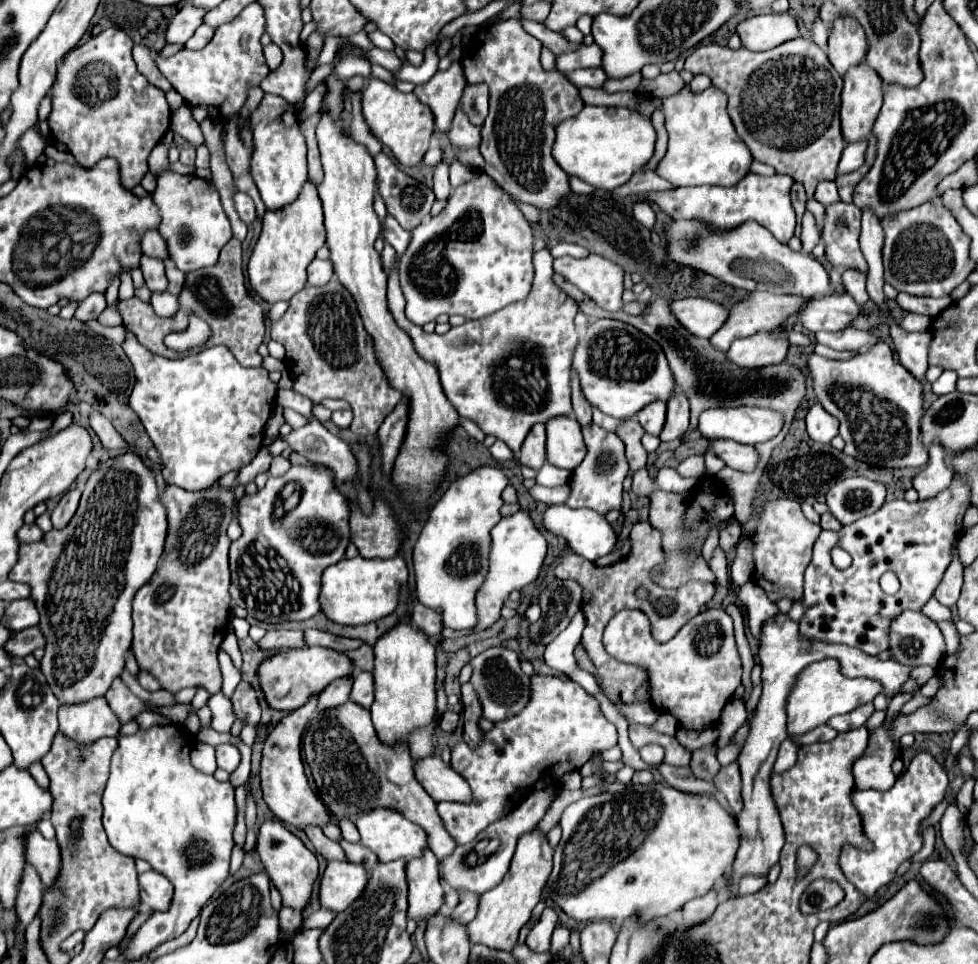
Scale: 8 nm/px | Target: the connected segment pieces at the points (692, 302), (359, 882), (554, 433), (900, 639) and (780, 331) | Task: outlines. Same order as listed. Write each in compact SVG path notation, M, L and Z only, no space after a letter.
M704 297L678 299L672 303L672 313L688 331L692 331L696 337L706 339L714 335L730 315L726 307Z
M330 861L320 881L320 903L336 913L350 907L368 885L370 871L350 861Z
M552 417L546 421L546 459L554 467L576 467L584 459L584 439L580 435L580 423L574 417Z
M904 611L904 615L892 623L890 651L898 663L908 667L930 665L938 669L946 657L940 627L920 611Z
M774 327L770 331L758 331L750 337L736 339L728 349L728 359L742 367L764 367L786 359L790 341L786 327Z

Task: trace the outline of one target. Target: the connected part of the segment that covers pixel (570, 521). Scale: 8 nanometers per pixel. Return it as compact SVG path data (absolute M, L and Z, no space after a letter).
M550 505L544 511L542 525L546 527L546 531L550 531L558 537L564 537L568 547L588 561L596 561L596 559L608 555L618 541L612 525L602 515L596 515L596 511L592 511L592 509L570 509L568 505Z

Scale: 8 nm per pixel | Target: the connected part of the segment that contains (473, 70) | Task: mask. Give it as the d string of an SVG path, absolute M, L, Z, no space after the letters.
M510 19L474 33L460 63L468 83L486 83L490 89L490 113L480 129L480 153L486 159L486 175L512 197L548 209L556 207L570 193L568 175L552 157L556 125L578 115L584 103L566 75L544 71L540 47L538 39Z

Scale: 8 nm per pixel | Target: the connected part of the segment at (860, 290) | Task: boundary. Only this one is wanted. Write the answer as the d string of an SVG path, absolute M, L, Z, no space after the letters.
M852 269L844 271L844 273L842 273L842 285L844 285L846 293L848 293L856 303L864 305L864 303L870 299L868 293L866 293L866 275L864 275L864 273L852 271Z

